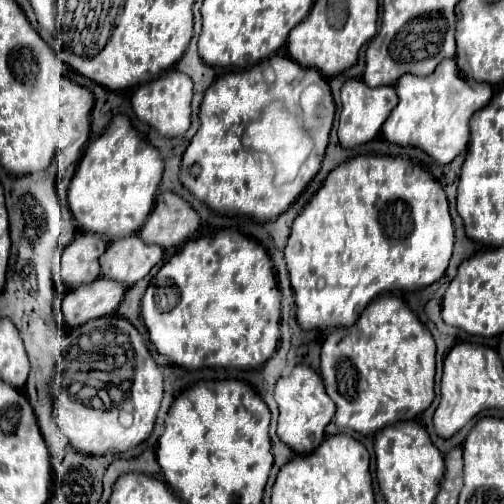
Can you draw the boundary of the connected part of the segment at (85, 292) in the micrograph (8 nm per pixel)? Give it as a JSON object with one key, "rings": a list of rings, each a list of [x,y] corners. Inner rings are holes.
{"rings":[[[107,278],[83,284],[63,298],[61,320],[69,328],[83,326],[83,322],[117,312],[123,296],[125,296],[125,286]]]}

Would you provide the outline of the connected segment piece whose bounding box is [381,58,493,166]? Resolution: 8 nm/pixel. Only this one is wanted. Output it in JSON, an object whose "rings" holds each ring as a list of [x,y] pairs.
{"rings":[[[453,58],[443,60],[431,76],[403,74],[395,84],[399,104],[385,120],[381,134],[383,140],[397,146],[415,146],[429,154],[439,166],[451,164],[469,144],[469,120],[471,116],[487,106],[493,98],[491,84],[465,82],[459,76]]]}

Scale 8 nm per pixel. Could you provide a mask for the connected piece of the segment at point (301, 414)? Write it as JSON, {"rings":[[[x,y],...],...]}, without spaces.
{"rings":[[[299,364],[291,370],[289,376],[279,378],[275,386],[275,400],[279,404],[279,426],[277,436],[287,444],[295,454],[311,454],[325,438],[325,426],[335,414],[335,404],[327,396],[321,376],[305,364]]]}

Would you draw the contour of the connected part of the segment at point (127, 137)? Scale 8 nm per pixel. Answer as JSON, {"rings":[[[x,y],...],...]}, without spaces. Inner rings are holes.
{"rings":[[[117,116],[85,150],[69,184],[69,210],[83,232],[99,234],[107,242],[137,234],[153,208],[161,174],[161,154],[139,138],[125,116]]]}

